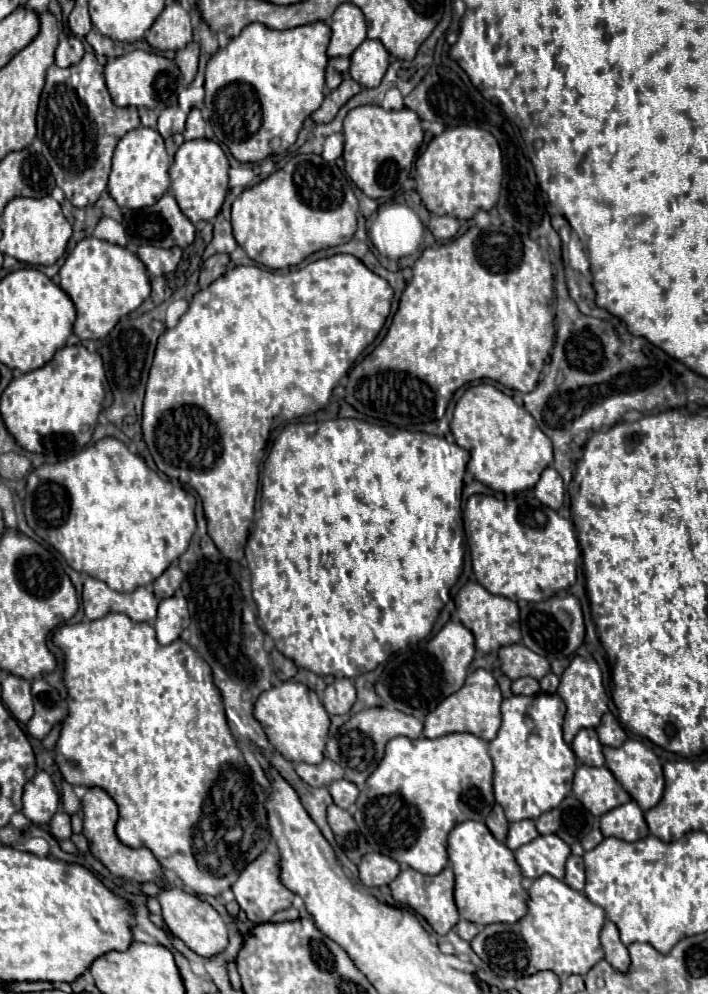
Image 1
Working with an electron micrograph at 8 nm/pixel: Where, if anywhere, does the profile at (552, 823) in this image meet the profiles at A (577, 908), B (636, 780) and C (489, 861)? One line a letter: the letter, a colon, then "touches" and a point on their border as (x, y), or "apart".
A: apart
B: apart
C: apart

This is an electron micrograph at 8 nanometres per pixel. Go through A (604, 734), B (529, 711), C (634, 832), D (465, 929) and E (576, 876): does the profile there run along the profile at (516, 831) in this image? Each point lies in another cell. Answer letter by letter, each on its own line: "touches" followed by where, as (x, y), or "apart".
A: apart
B: touches (522, 819)
C: apart
D: apart
E: apart

